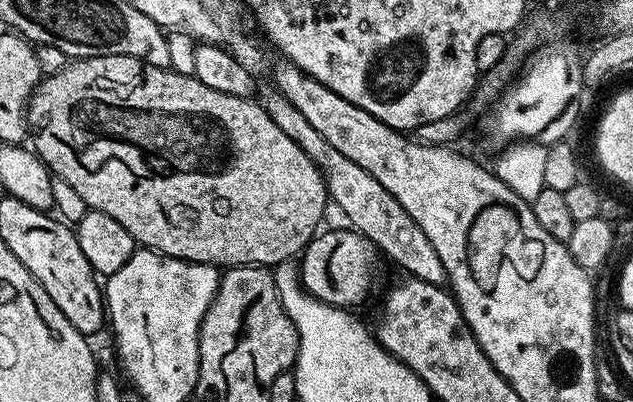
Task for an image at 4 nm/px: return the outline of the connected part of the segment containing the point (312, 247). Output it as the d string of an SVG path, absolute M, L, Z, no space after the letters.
M353 228L330 230L319 233L310 239L300 255L302 287L313 298L318 298L330 306L358 308L370 294L374 282L374 265L380 259L380 251L372 240L364 237Z

